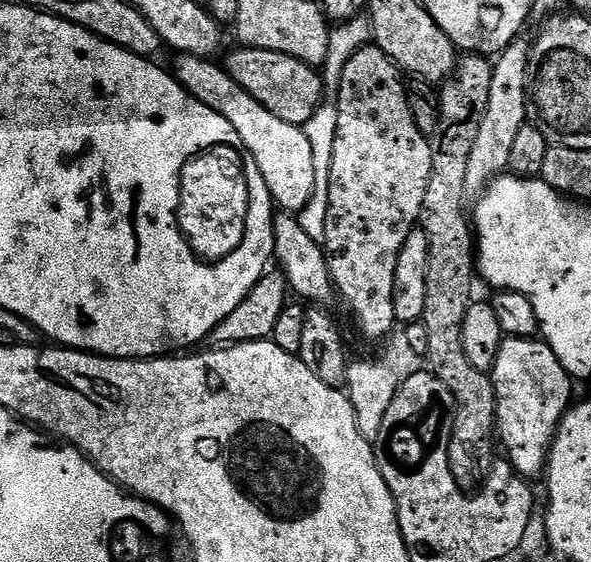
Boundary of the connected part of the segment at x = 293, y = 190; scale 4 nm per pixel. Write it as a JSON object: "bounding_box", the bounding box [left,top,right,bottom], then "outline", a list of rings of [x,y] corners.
{"bounding_box":[173,53,314,215],"outline":[[[188,53],[174,58],[173,76],[192,97],[205,107],[217,111],[217,115],[225,115],[237,135],[241,135],[241,143],[253,155],[253,163],[261,171],[261,179],[265,179],[265,187],[271,192],[271,200],[280,210],[292,215],[298,214],[310,201],[314,189],[313,152],[304,130],[293,123],[285,123],[285,119],[277,119],[273,111],[265,111],[247,89],[242,89],[229,76],[222,64],[214,65],[214,60],[206,57],[194,57]]]}

